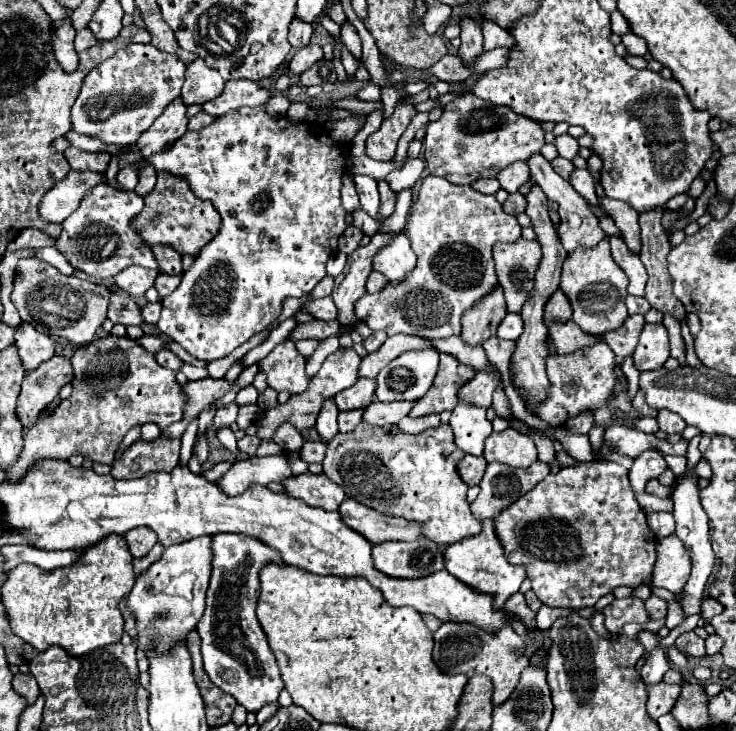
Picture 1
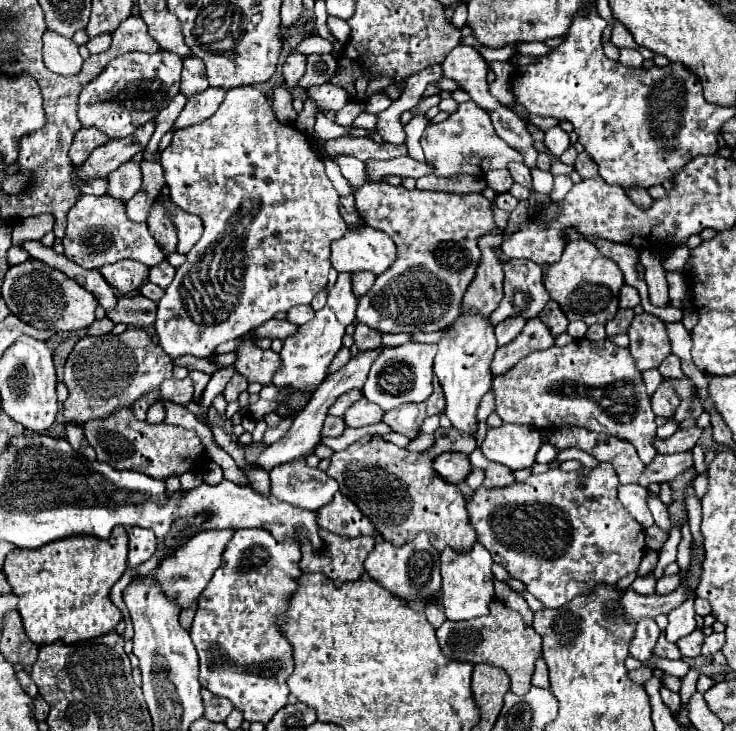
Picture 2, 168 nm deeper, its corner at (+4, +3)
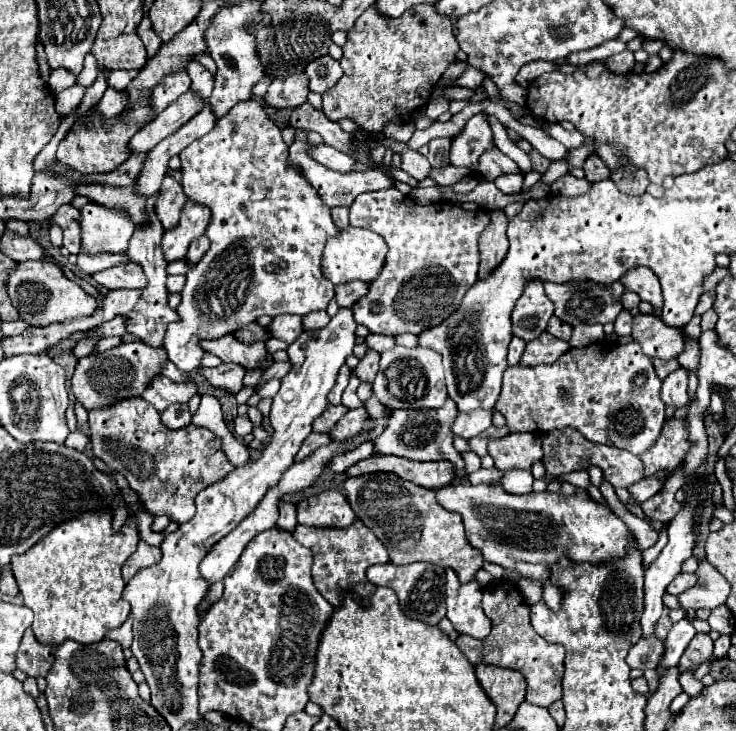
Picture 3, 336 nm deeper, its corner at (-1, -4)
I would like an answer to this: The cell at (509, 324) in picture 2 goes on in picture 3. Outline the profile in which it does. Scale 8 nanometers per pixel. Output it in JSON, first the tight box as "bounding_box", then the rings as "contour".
{"bounding_box":[509,337,525,367],"contour":[[[513,337],[511,345],[509,345],[509,365],[511,365],[511,367],[513,367],[513,365],[519,365],[519,359],[521,359],[521,355],[523,355],[523,351],[525,351],[523,339]]]}

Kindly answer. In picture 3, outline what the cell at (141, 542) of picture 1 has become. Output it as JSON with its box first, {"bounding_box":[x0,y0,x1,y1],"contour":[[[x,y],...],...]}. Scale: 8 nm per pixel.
{"bounding_box":[123,541,161,583],"contour":[[[141,541],[139,543],[139,547],[137,547],[137,551],[125,561],[125,565],[123,565],[123,579],[125,579],[125,583],[137,573],[137,571],[141,571],[141,569],[145,569],[145,567],[151,567],[151,565],[157,565],[161,561],[161,551],[157,549],[157,547],[151,547],[151,545],[147,545],[145,541]]]}

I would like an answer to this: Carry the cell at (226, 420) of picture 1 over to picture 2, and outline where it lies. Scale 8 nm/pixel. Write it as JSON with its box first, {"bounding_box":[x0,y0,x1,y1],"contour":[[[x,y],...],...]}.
{"bounding_box":[224,374,248,402],"contour":[[[234,374],[232,376],[232,380],[226,384],[226,388],[224,388],[224,398],[226,398],[226,402],[236,402],[238,400],[238,396],[240,396],[240,392],[244,392],[248,388],[248,380],[244,380],[244,376],[240,376],[240,374]]]}

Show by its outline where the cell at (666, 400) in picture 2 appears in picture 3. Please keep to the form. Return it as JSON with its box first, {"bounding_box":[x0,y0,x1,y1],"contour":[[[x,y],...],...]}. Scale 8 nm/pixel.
{"bounding_box":[661,367,689,407],"contour":[[[683,367],[673,371],[663,381],[663,389],[661,389],[661,399],[665,401],[665,405],[685,407],[689,403],[689,399],[687,399],[687,385],[689,385],[689,373]]]}

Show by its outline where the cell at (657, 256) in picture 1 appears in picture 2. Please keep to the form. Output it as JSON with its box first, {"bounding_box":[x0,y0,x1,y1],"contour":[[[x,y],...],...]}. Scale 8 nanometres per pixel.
{"bounding_box":[626,186,654,208],"contour":[[[634,186],[634,188],[626,190],[626,192],[628,192],[630,200],[632,200],[638,208],[650,208],[652,202],[654,202],[654,198],[648,194],[648,190],[644,190],[644,188],[640,188],[640,186]]]}

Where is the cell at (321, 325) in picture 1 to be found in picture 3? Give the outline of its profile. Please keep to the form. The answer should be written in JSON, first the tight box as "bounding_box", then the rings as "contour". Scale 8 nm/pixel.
{"bounding_box":[233,323,271,343],"contour":[[[249,323],[249,327],[241,327],[241,331],[233,331],[235,339],[241,339],[243,343],[255,343],[255,341],[267,341],[271,335],[265,327],[257,323]]]}

